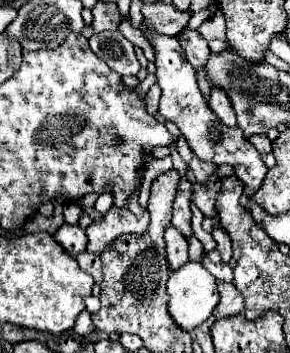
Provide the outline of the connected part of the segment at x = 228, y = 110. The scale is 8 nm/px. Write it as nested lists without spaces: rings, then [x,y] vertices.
[[[212,88],[212,96],[208,100],[210,110],[218,116],[218,120],[230,128],[236,126],[236,114],[232,110],[232,104],[228,100],[228,96],[220,90],[220,88]]]

